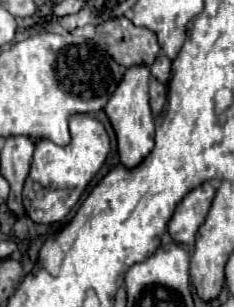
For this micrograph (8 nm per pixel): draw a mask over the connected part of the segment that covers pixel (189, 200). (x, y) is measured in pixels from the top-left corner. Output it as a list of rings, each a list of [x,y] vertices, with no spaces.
[[[203,183],[181,199],[167,225],[167,231],[173,241],[185,245],[195,243],[195,233],[203,223],[203,219],[207,217],[213,197],[215,197],[215,189],[211,187],[211,183]]]

